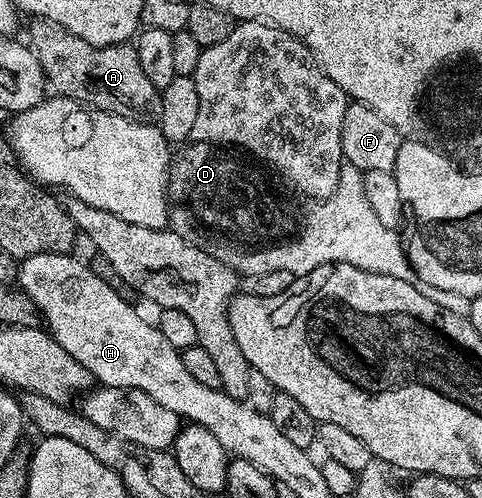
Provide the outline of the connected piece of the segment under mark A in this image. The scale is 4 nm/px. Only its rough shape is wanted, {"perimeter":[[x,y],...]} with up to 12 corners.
{"perimeter":[[30,21],[29,47],[58,95],[155,124],[161,89],[134,43],[93,46]]}

